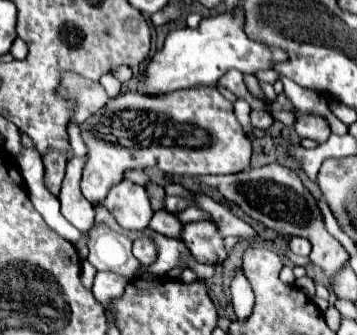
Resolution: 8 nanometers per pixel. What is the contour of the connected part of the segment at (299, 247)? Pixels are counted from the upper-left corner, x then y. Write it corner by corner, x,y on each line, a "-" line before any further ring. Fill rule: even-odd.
294,236
294,238
290,240
290,250
292,250
294,254
298,254
298,256
308,256
308,254
310,254
310,244
308,244
308,240

